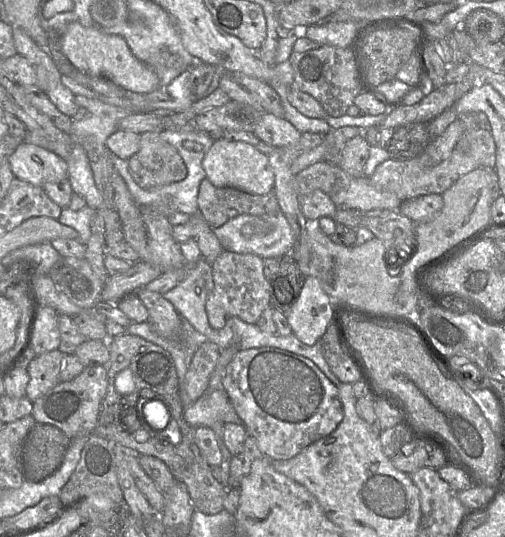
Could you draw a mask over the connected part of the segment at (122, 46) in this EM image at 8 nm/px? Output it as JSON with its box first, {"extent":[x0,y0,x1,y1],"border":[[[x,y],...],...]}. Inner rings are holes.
{"extent":[60,22,161,93],"border":[[[72,22],[60,37],[60,41],[62,53],[67,60],[85,74],[108,79],[137,93],[150,93],[161,86],[156,72],[137,59],[125,39],[119,35],[107,34],[93,27],[85,27],[78,22]]]}

